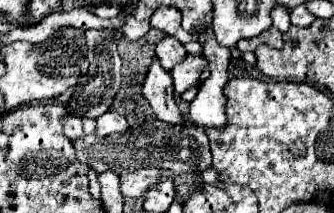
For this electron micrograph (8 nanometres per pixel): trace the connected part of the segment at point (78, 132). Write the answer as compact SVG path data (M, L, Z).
M69 115L65 119L65 135L71 139L71 141L77 141L77 139L83 139L85 133L83 133L83 121L79 117L73 117Z

